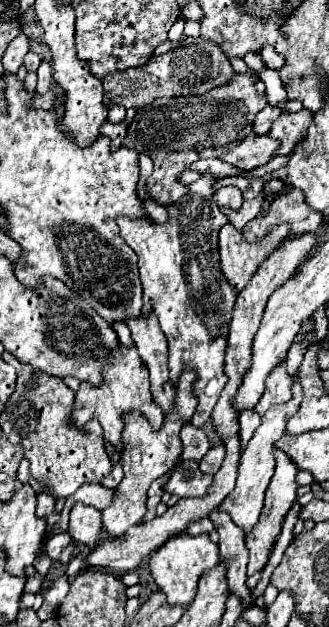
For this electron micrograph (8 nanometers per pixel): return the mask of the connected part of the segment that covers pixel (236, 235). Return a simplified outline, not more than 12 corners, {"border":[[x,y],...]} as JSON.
{"border":[[227,223],[219,233],[223,275],[241,291],[287,237],[281,223],[259,243]]}

